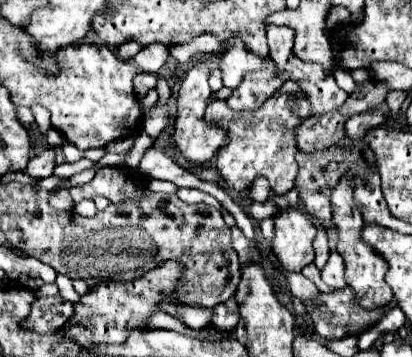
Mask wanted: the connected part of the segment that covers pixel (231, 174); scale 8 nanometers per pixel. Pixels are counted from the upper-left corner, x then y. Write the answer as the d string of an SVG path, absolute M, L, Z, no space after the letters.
M285 82L283 88L273 94L259 110L231 112L225 100L215 100L207 106L207 124L219 124L227 132L227 146L217 154L215 168L227 188L235 190L241 198L247 196L255 178L267 178L275 194L287 194L295 186L297 162L295 162L295 126L309 118L309 100L301 94L295 82Z

